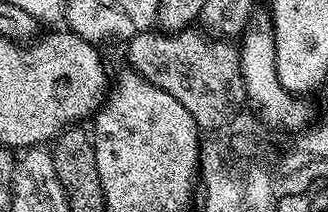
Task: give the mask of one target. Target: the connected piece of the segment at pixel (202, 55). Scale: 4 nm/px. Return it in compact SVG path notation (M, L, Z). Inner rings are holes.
M159 29L141 31L139 35L133 35L125 44L126 59L130 62L127 63L129 70L140 73L140 77L144 77L149 83L156 85L156 89L162 89L169 96L176 97L176 101L180 101L180 105L184 105L184 109L188 109L188 113L192 113L198 128L205 132L210 126L217 126L217 123L225 122L229 114L236 109L246 86L242 76L242 57L239 48L235 44L233 47L230 44L233 42L227 41L225 38L211 38L209 34L196 30L198 29L187 29L170 34Z

